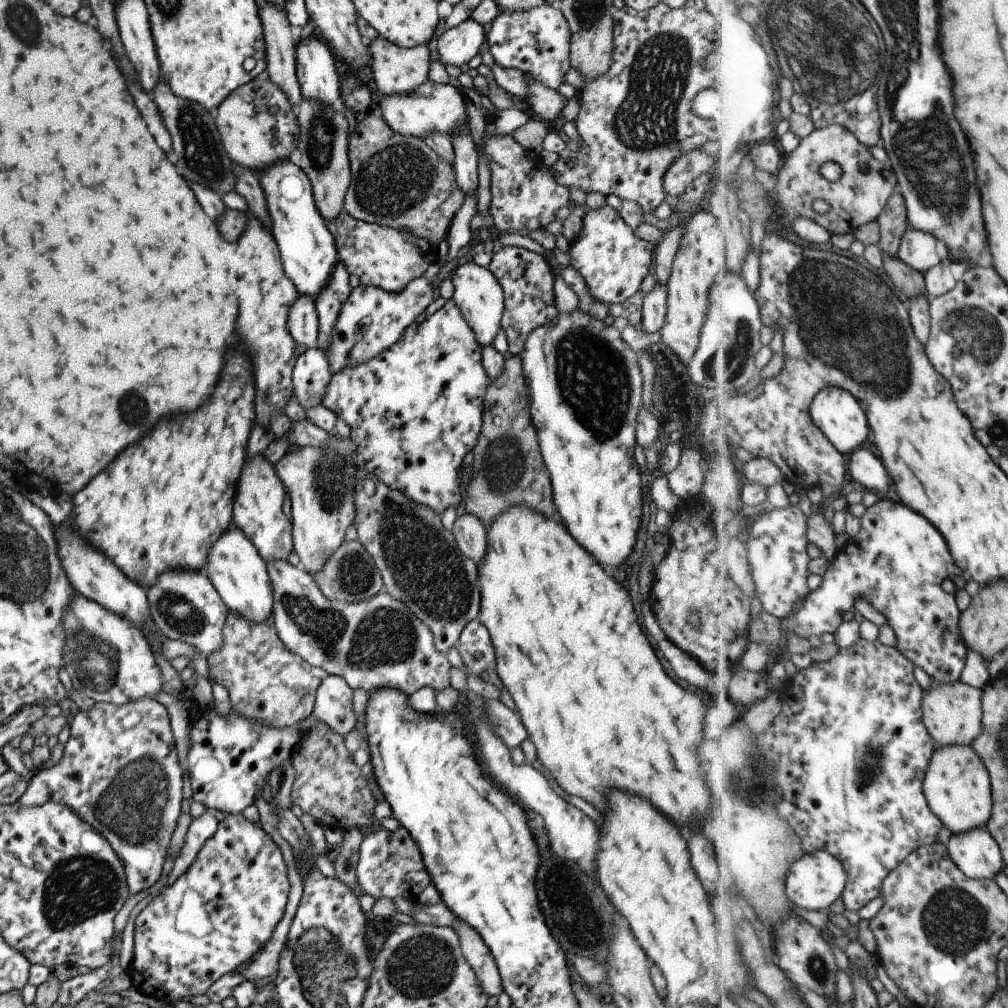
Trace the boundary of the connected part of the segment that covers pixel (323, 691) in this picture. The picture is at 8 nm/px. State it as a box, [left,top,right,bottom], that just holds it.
[313,675,360,736]

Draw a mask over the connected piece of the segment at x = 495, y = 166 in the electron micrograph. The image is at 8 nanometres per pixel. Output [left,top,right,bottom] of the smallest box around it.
[482,134,570,232]

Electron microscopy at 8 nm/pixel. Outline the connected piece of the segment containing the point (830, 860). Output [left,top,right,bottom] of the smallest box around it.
[788,850,849,911]

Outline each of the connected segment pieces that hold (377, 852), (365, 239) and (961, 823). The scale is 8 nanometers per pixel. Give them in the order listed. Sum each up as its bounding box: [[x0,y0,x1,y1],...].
[[356,827,432,902],[326,210,436,292],[925,745,996,834]]

